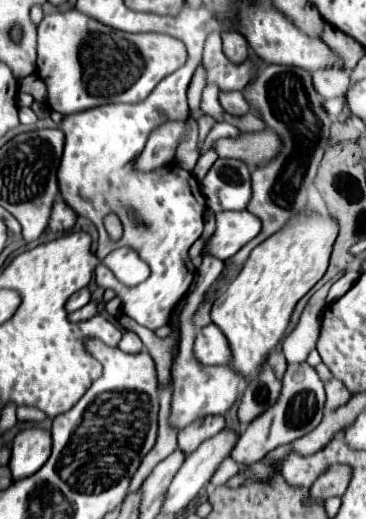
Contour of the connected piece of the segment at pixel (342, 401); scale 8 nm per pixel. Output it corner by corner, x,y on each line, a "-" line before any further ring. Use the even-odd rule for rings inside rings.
334,379
330,381
330,385
326,385
326,411
334,411
346,405
348,399
350,399
350,391
342,381

